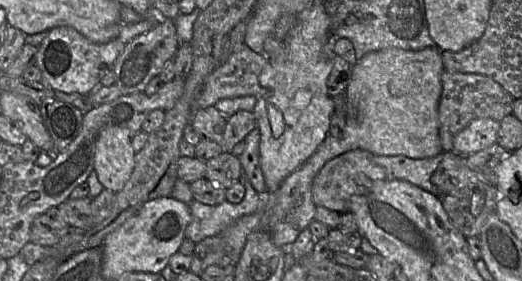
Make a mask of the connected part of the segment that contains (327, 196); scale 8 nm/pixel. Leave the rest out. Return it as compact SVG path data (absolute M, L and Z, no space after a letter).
M355 149L329 160L313 180L311 193L314 204L338 213L348 212L348 201L351 197L367 194L375 182L387 179L385 169L375 164L372 156L379 155Z

